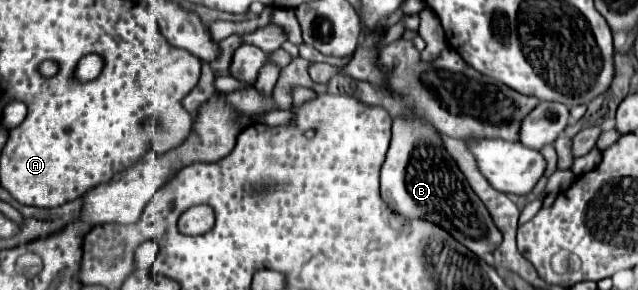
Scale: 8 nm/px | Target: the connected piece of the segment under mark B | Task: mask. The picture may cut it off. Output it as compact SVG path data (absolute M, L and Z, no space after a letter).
M421 119L393 121L393 137L381 167L381 197L395 213L405 219L425 219L455 237L477 257L491 253L501 243L501 233L493 225L485 205L467 185L455 161L447 155L435 129Z

